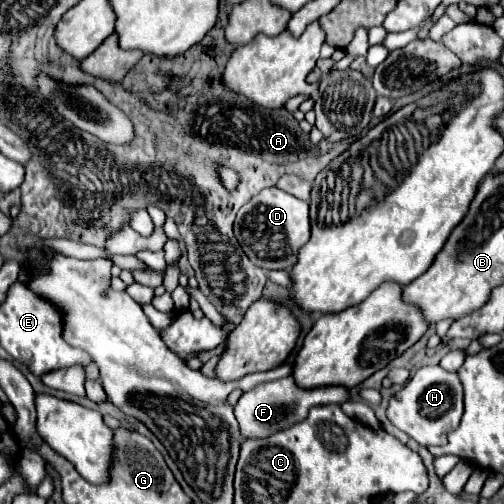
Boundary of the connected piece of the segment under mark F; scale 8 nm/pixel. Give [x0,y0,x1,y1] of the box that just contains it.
[236,376,348,438]

